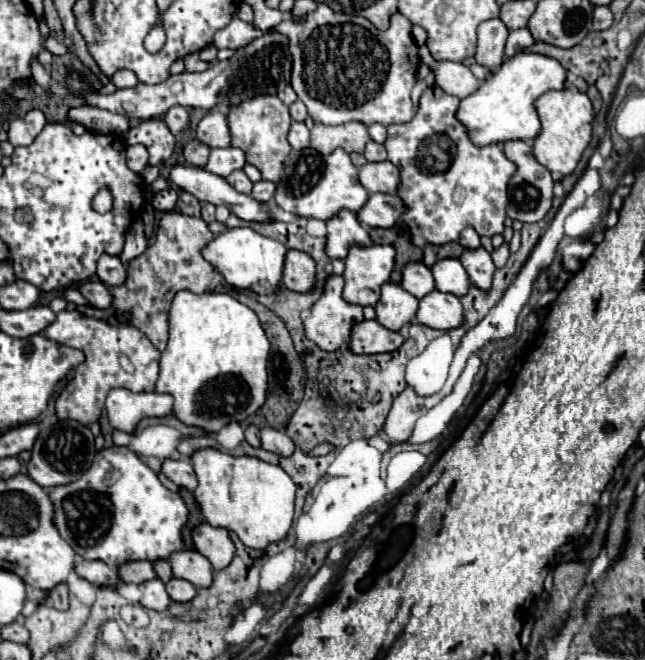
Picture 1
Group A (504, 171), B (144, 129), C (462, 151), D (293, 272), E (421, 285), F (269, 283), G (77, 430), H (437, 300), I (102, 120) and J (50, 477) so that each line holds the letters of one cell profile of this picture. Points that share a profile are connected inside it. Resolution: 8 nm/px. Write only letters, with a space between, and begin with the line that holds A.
A C
B
D
E
F
G J
H
I

